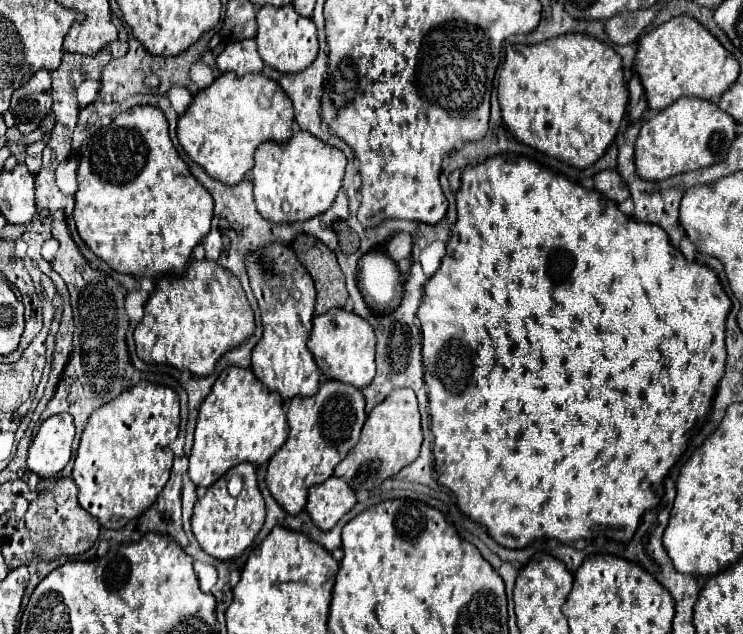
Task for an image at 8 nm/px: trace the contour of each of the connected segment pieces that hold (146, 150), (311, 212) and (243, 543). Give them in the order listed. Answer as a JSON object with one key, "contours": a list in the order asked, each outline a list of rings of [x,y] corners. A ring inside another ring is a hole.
{"contours":[[[[135,106],[131,110],[121,112],[119,116],[115,116],[111,120],[111,124],[107,128],[103,128],[99,134],[95,134],[91,138],[91,144],[81,152],[79,156],[79,170],[77,170],[77,180],[79,180],[79,190],[75,194],[75,210],[73,210],[73,218],[79,230],[79,236],[85,240],[85,244],[99,256],[103,258],[115,272],[119,274],[129,274],[129,276],[183,276],[183,270],[187,270],[187,262],[189,256],[193,252],[193,248],[207,236],[209,228],[211,228],[211,220],[213,220],[213,200],[209,196],[209,192],[203,188],[203,184],[199,184],[191,174],[187,164],[179,158],[171,138],[169,138],[169,126],[167,126],[167,118],[163,116],[163,112],[159,112],[159,108],[155,106]]],[[[295,132],[287,144],[263,142],[255,152],[255,166],[251,172],[259,214],[273,224],[289,224],[325,212],[335,202],[341,188],[345,164],[347,160],[337,148],[323,144],[305,132]]],[[[247,462],[231,468],[211,488],[207,488],[207,492],[197,500],[197,504],[193,508],[193,516],[191,516],[191,528],[193,528],[193,534],[199,542],[199,546],[217,560],[239,558],[255,540],[263,522],[265,522],[263,496],[257,486],[255,466],[247,464]],[[233,474],[239,474],[243,478],[243,490],[239,492],[239,496],[231,496],[227,492],[227,482]]]]}

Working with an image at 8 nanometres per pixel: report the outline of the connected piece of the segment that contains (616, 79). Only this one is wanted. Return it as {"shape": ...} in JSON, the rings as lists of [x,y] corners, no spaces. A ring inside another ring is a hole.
{"shape":[[[583,34],[557,36],[545,40],[543,44],[531,46],[523,44],[507,46],[497,90],[499,90],[501,118],[509,128],[509,132],[519,142],[575,168],[589,168],[607,152],[607,148],[617,136],[629,100],[619,54],[611,46],[599,42],[597,38]]]}

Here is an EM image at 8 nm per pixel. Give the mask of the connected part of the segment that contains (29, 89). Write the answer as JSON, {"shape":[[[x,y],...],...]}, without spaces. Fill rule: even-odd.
{"shape":[[[39,70],[11,96],[11,112],[19,132],[29,134],[39,128],[51,104],[51,76],[47,70]]]}

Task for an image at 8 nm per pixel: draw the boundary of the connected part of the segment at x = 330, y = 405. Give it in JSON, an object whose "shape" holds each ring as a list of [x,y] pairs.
{"shape":[[[327,380],[325,384],[321,384],[319,392],[315,396],[309,398],[299,398],[295,396],[289,402],[287,408],[287,424],[289,424],[289,438],[287,442],[281,446],[281,450],[271,458],[267,474],[265,474],[265,482],[269,492],[275,496],[277,504],[285,508],[285,512],[291,514],[299,514],[305,508],[307,502],[307,492],[311,486],[327,480],[333,474],[333,468],[349,454],[349,450],[359,442],[359,434],[365,422],[365,400],[361,390],[337,382],[337,380]]]}

